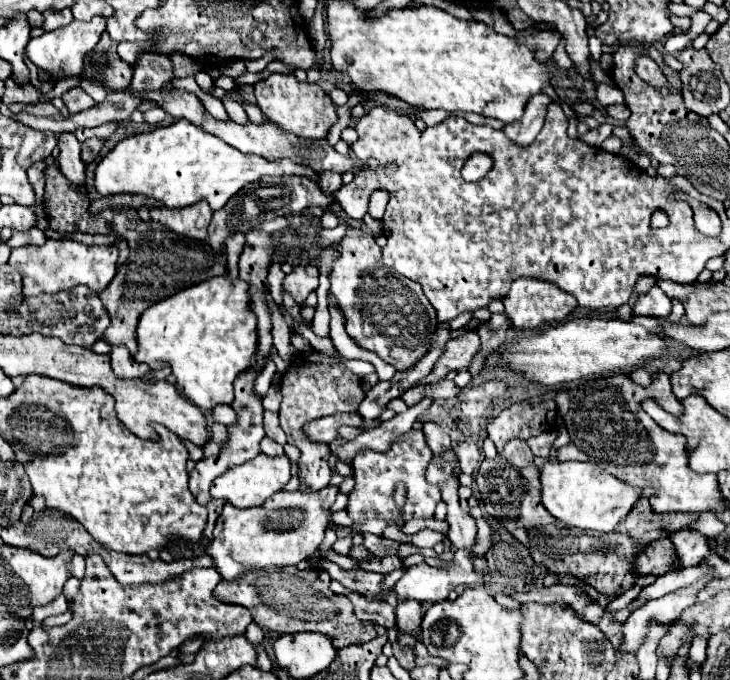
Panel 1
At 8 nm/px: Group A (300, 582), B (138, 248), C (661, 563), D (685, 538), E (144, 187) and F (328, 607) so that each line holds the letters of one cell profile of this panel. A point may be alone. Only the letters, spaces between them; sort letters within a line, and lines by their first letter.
A F
B
C
D
E

